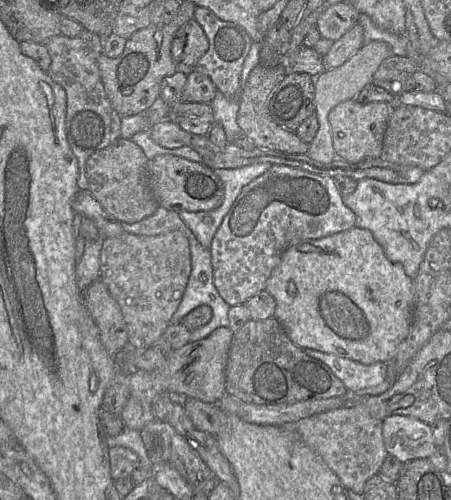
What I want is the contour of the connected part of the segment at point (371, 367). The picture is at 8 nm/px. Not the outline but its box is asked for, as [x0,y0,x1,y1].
[303,348,387,392]

